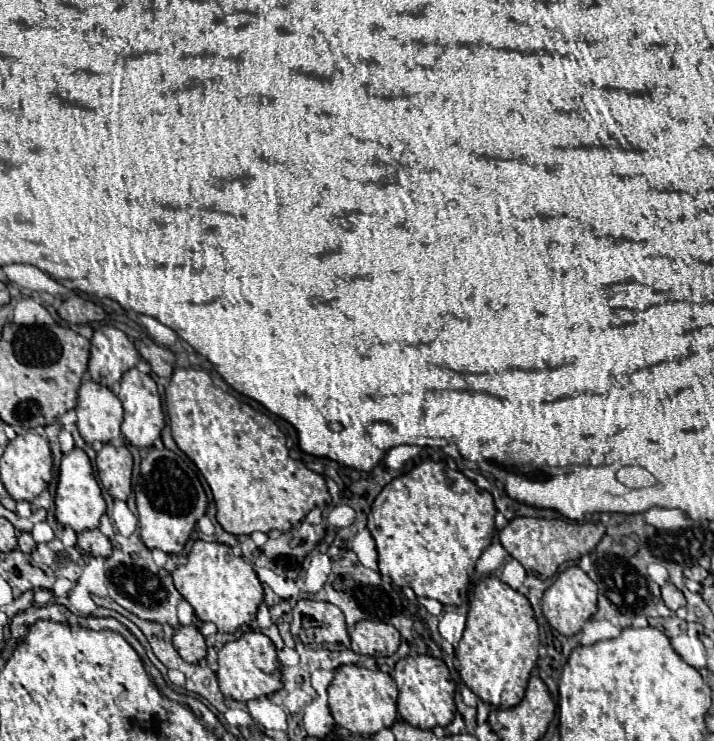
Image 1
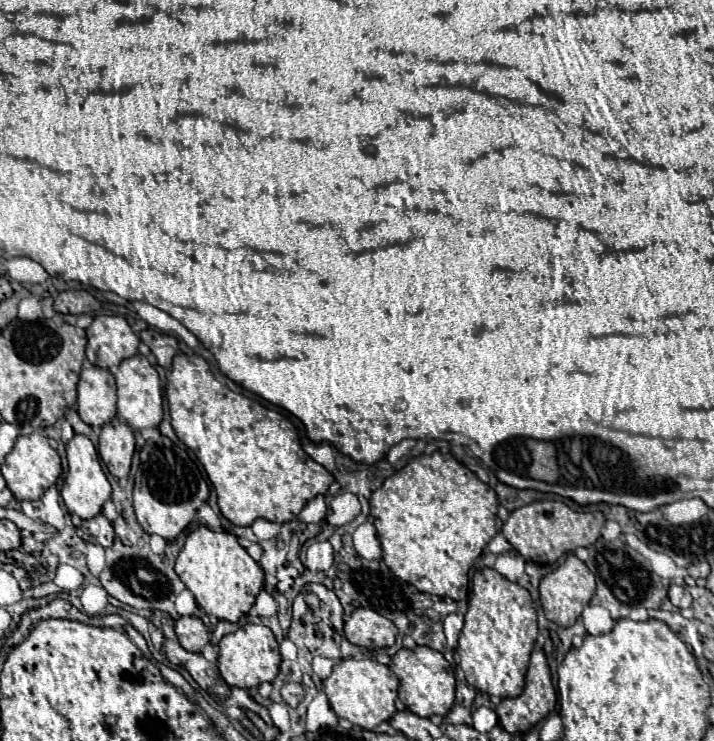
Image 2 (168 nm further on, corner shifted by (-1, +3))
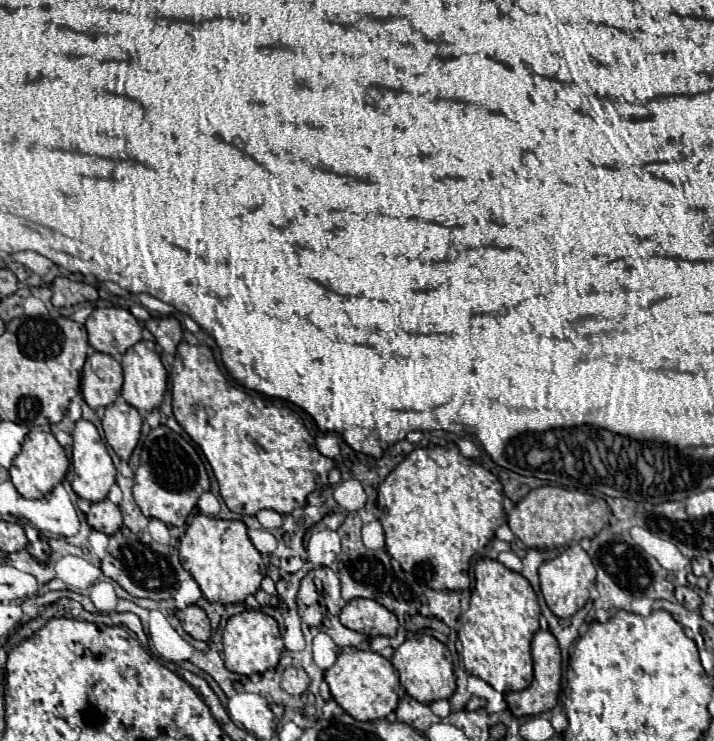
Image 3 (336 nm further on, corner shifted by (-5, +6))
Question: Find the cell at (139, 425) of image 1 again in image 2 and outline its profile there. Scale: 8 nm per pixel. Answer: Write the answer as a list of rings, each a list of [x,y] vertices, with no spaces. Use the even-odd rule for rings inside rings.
[[[135,354],[133,358],[127,358],[119,364],[115,370],[117,380],[117,412],[125,424],[129,424],[133,430],[145,430],[145,428],[157,428],[163,418],[163,394],[161,394],[161,382],[157,370],[149,364],[149,360],[141,354]]]

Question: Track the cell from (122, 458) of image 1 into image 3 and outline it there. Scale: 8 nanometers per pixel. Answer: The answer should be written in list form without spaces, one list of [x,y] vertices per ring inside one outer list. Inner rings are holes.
[[[119,399],[105,409],[103,431],[113,451],[121,459],[129,459],[141,435],[141,415],[135,407],[129,407],[129,403]]]

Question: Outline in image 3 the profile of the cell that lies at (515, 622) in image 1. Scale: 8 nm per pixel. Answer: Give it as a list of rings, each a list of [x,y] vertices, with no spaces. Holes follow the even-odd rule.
[[[495,559],[475,563],[475,589],[469,609],[461,615],[459,639],[467,673],[481,677],[501,693],[527,689],[533,681],[531,639],[539,631],[539,603],[529,581]]]

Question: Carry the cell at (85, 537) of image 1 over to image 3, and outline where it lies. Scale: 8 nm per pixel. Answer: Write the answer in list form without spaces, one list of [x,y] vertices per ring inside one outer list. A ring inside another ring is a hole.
[[[103,499],[99,503],[91,503],[91,509],[87,513],[87,523],[97,531],[113,535],[121,527],[123,515],[117,505],[113,505],[109,499]]]

